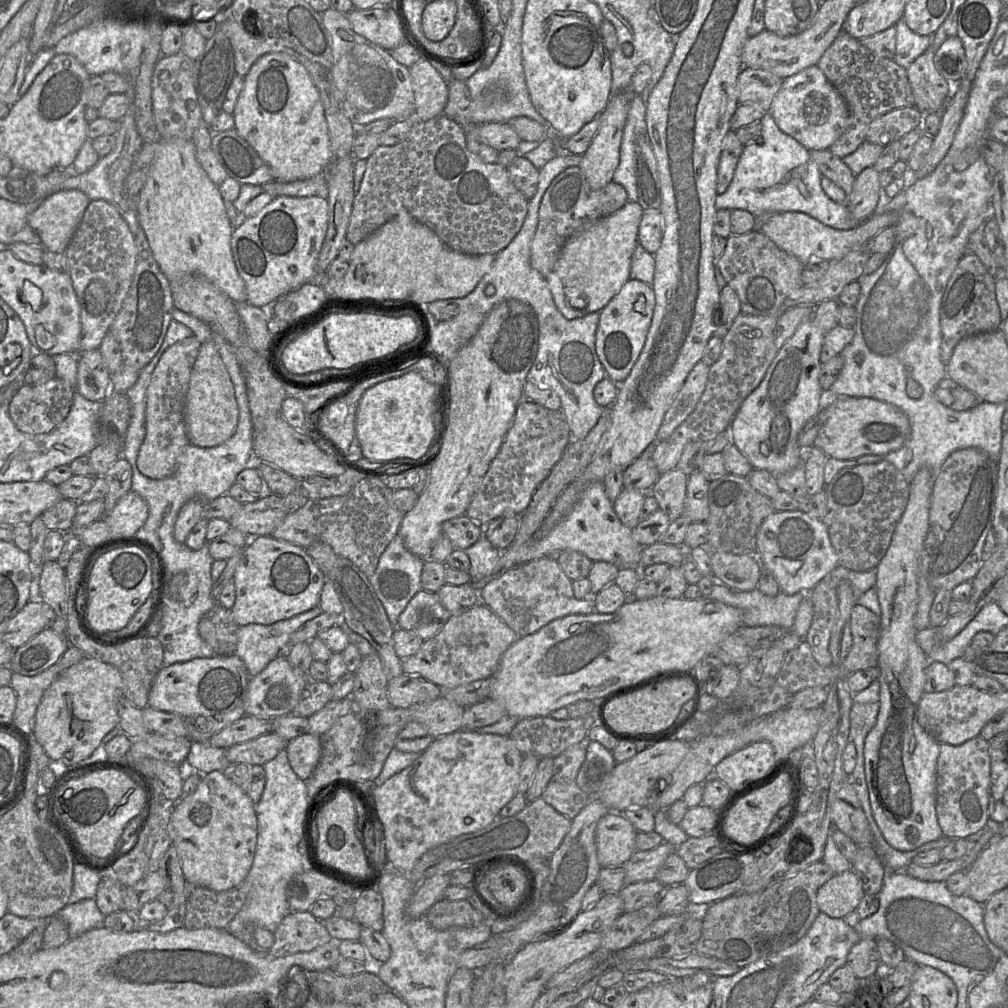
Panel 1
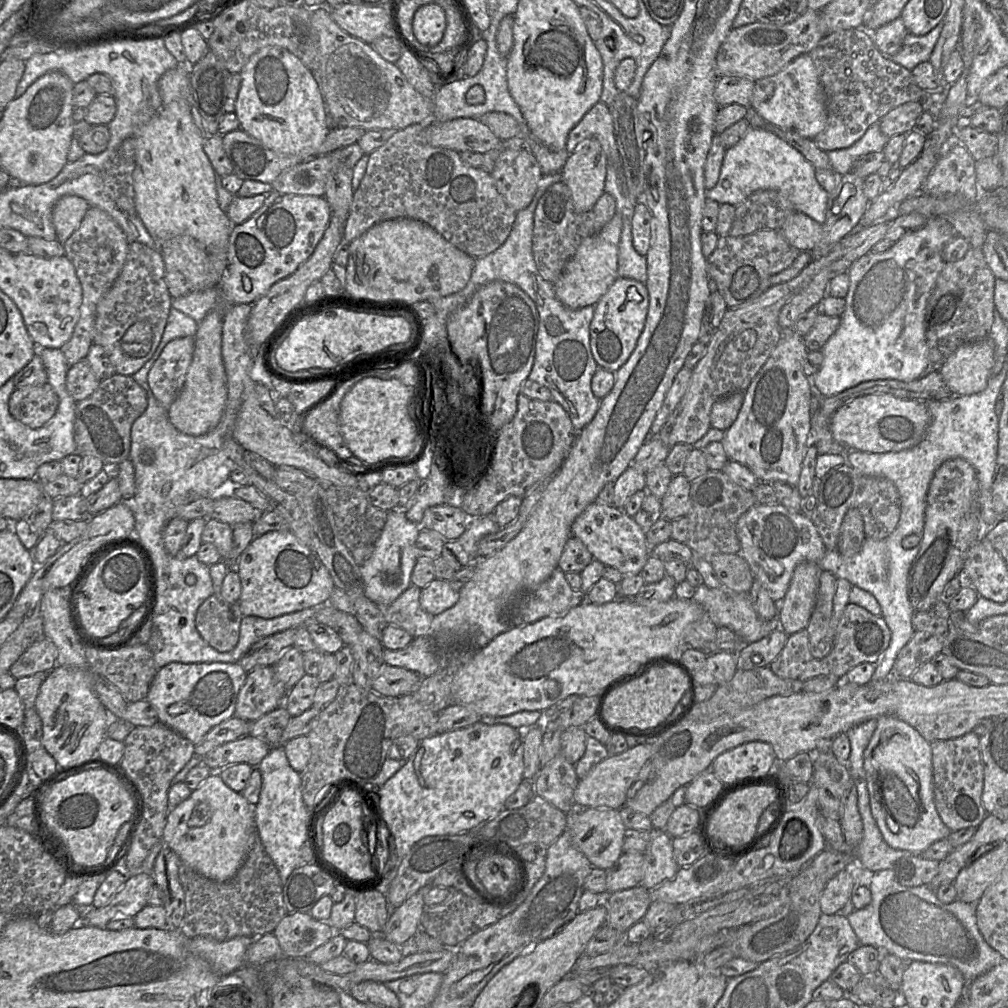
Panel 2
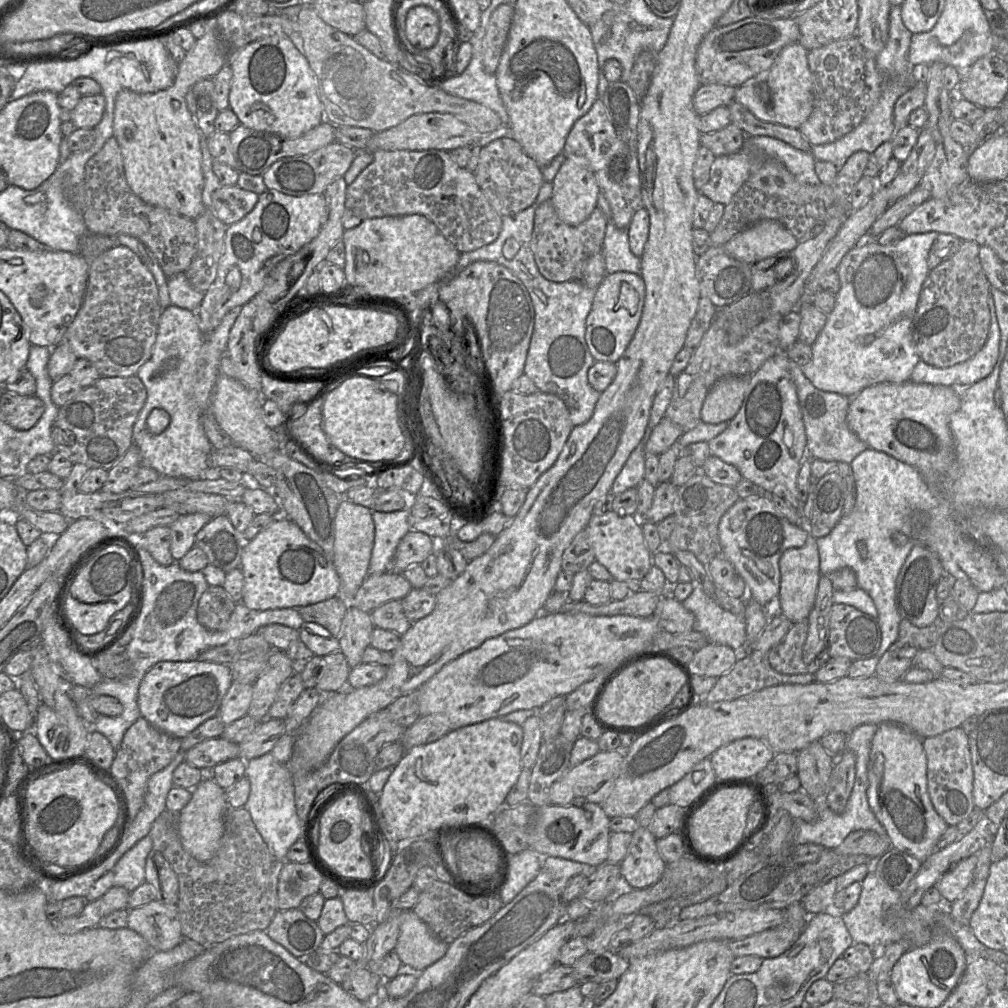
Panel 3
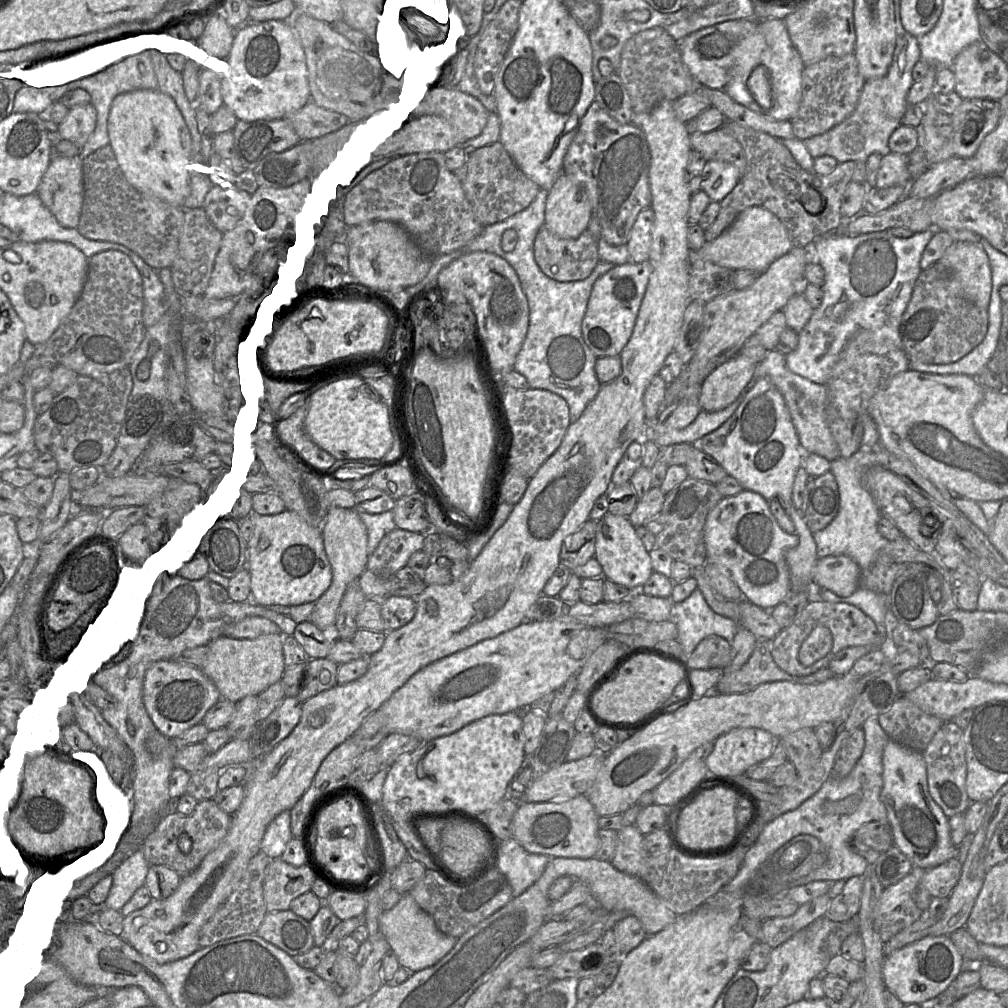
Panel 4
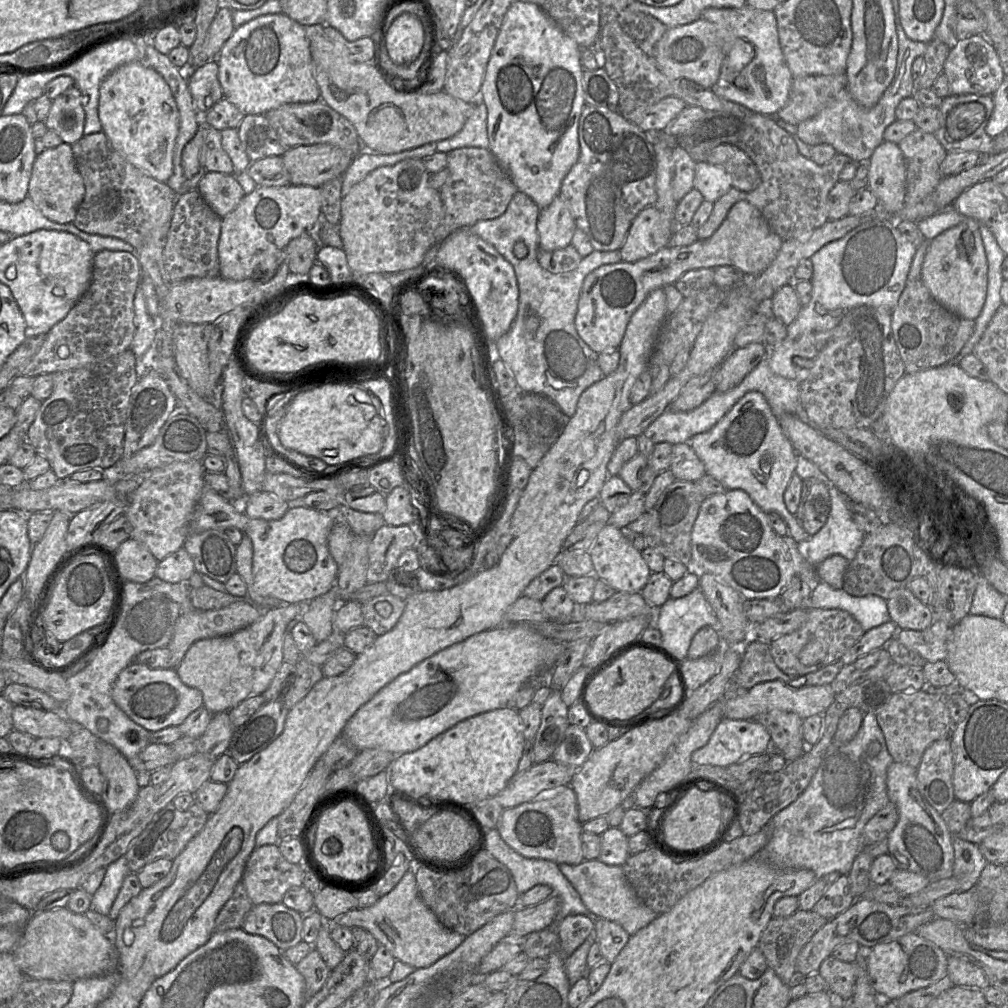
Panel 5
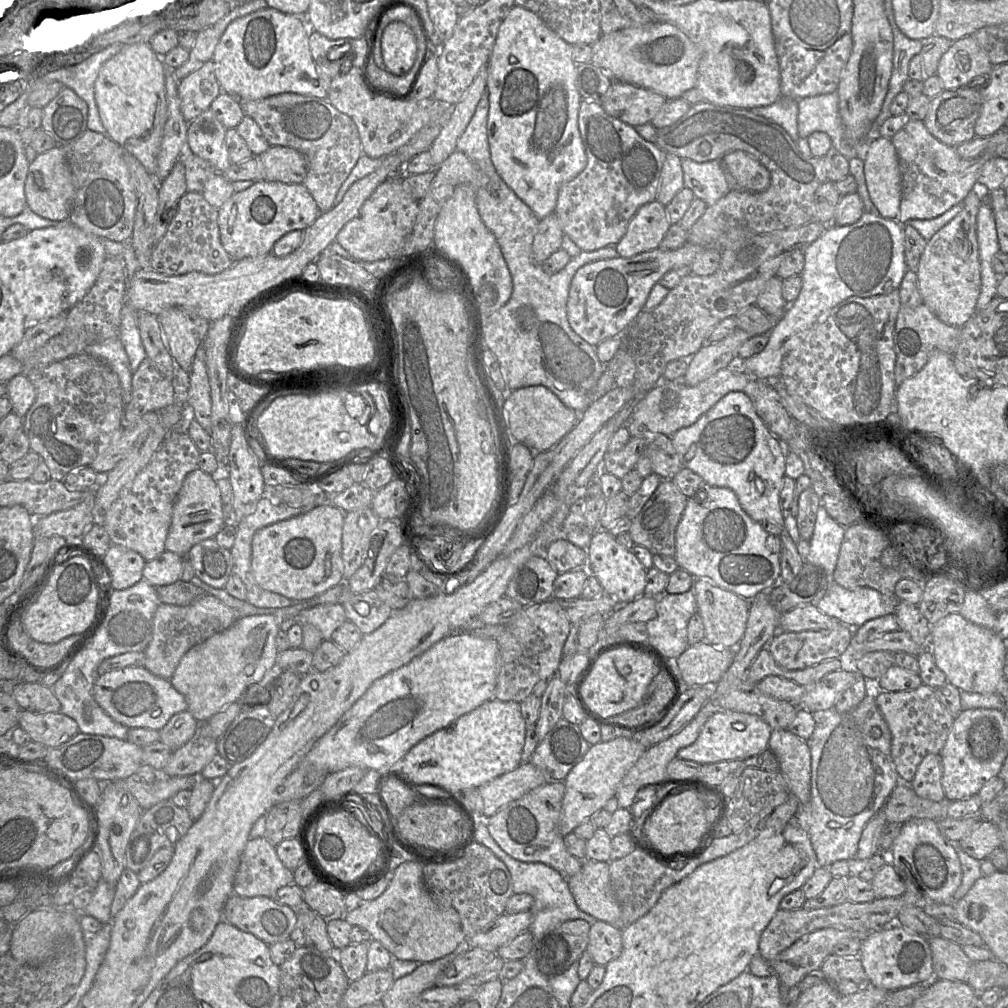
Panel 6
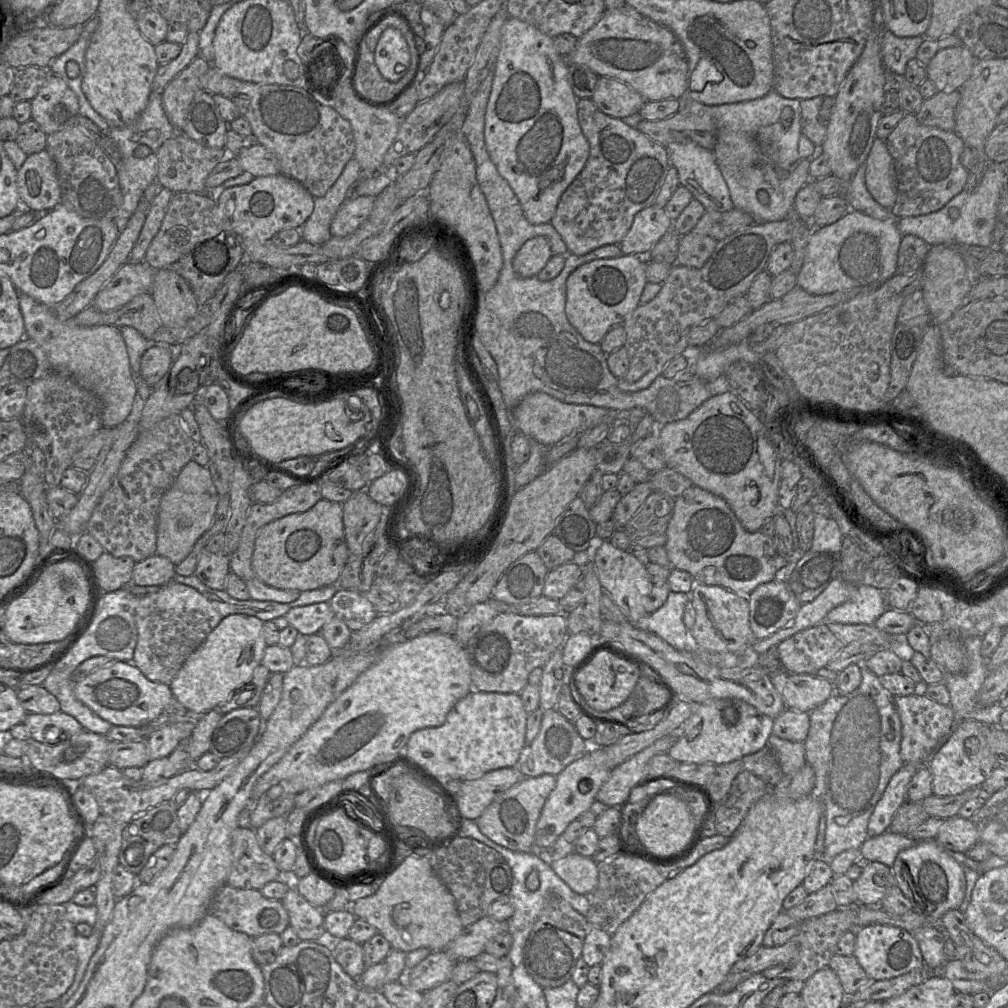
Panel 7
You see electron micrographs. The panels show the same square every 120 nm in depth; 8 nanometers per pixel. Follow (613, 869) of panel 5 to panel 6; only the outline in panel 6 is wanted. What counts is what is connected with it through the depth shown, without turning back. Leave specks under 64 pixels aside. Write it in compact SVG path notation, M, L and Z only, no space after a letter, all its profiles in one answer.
M584 860L579 873L566 877L571 893L584 912L620 930L626 928L621 908L614 895L610 879L610 863Z

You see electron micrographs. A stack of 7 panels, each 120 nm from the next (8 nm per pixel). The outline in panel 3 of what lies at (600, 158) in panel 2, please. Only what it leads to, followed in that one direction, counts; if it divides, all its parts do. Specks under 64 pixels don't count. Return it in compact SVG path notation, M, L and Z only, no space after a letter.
M566 158L553 182L551 203L565 224L578 226L597 207L599 186L585 164Z

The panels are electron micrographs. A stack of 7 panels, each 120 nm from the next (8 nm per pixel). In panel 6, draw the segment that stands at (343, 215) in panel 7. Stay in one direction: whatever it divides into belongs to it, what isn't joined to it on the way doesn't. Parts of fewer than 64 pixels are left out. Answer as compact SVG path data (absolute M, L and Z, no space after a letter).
M389 177L364 202L358 215L339 231L336 241L355 260L373 262L396 257L413 230L418 202L404 190L403 177Z

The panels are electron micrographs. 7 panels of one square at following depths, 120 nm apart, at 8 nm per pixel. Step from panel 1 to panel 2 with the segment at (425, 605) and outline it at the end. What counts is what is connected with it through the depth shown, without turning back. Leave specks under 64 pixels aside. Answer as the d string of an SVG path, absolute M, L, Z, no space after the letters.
M413 586L407 588L394 602L383 609L386 624L395 625L404 629L413 638L426 636L430 630L433 615L427 613L420 605L421 589Z

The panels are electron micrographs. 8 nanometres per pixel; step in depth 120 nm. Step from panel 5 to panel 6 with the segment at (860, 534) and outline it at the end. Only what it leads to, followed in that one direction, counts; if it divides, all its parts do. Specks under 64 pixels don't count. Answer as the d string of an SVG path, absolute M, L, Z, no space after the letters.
M821 505L817 512L814 533L809 541L810 551L805 562L823 567L832 577L846 528L837 523Z

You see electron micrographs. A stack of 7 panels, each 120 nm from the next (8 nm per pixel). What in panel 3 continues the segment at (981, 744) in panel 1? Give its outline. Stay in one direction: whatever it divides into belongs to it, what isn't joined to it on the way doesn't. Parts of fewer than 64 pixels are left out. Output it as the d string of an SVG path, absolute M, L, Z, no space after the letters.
M956 727L922 739L927 757L927 786L931 802L948 825L957 826L975 809L972 796L974 773L968 734L961 727Z

